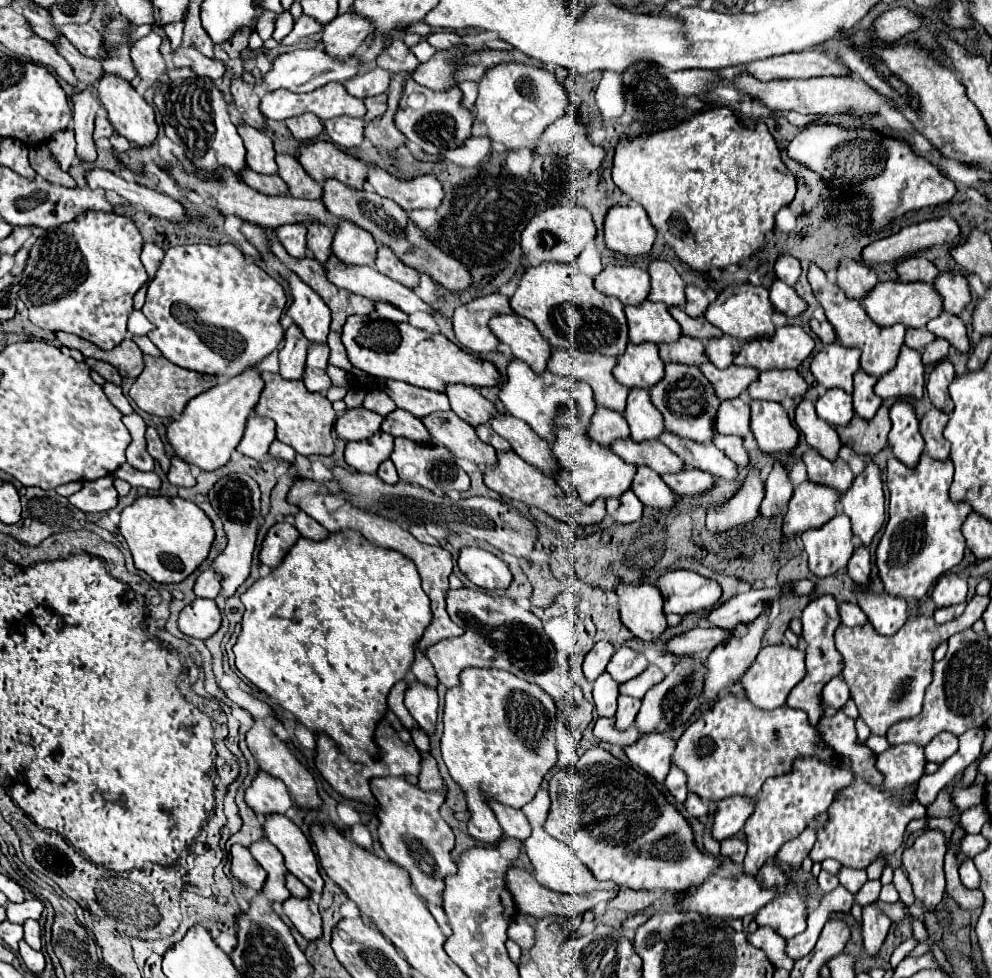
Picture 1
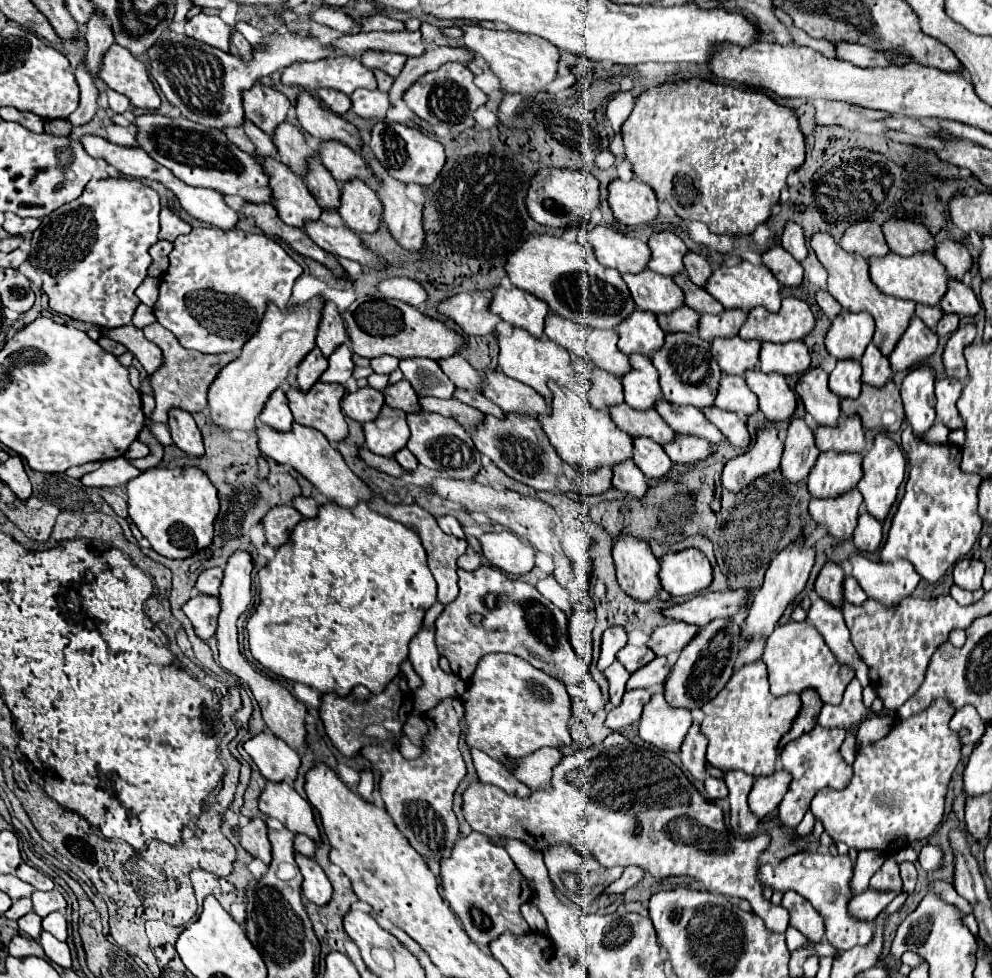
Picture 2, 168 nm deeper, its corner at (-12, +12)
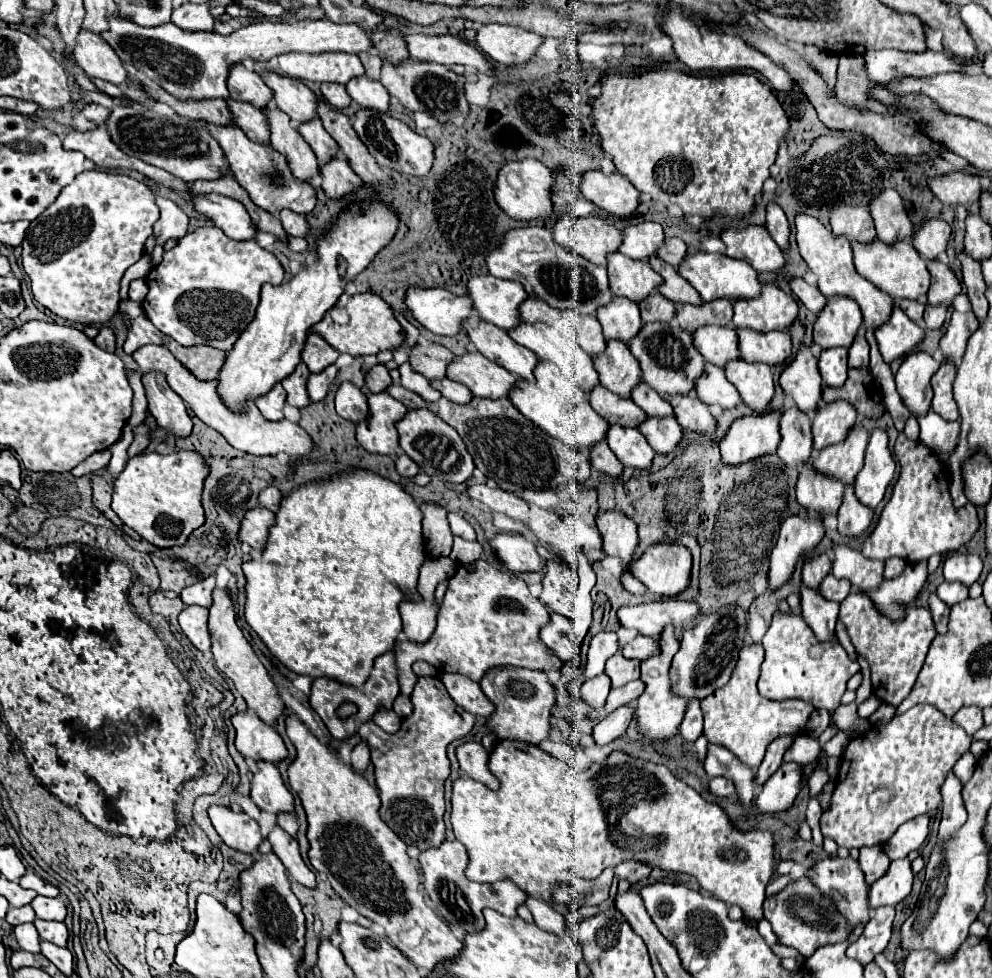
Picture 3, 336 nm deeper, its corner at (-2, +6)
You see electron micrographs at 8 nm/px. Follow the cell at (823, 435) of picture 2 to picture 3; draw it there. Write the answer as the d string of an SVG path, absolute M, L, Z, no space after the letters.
M846 402L822 404L812 422L814 450L844 442L856 424L856 412Z

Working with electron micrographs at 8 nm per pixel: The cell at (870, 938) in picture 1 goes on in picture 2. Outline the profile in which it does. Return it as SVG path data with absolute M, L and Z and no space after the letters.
M886 858L882 868L870 878L870 886L874 890L882 890L882 892L898 892L902 888L902 880L900 880L900 870L898 870L898 862L894 858Z

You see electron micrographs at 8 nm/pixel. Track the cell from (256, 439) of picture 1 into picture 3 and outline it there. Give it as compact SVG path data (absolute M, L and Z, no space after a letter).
M276 384L266 396L260 396L254 404L258 406L258 410L262 412L262 416L266 420L282 420L284 414L282 414L282 408L284 408L284 402L286 402L286 392L280 384Z

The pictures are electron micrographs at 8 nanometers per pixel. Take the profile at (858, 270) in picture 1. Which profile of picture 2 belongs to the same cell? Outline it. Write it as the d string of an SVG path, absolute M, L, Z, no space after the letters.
M854 222L848 226L844 236L840 238L840 246L848 252L858 252L864 258L884 256L890 252L882 228L874 222Z

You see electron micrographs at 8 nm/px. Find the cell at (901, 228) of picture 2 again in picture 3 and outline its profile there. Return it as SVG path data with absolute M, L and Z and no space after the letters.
M886 190L878 200L870 202L870 214L876 224L878 240L892 246L900 240L910 242L914 226L902 206L902 198L896 190Z

